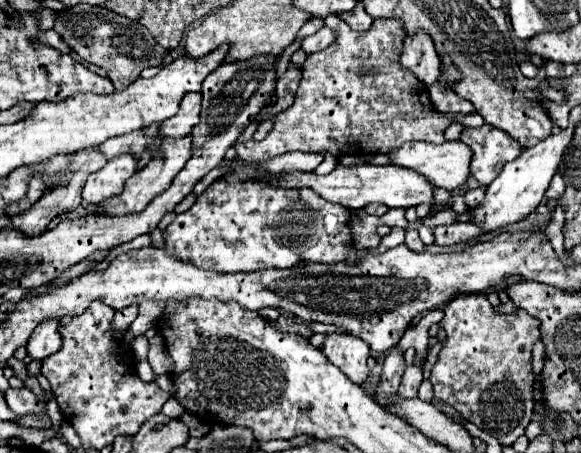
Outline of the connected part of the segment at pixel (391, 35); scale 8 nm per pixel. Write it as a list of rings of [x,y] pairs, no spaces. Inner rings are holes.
[[[327,16],[325,26],[337,32],[335,44],[321,52],[313,52],[303,62],[303,78],[299,90],[295,94],[293,106],[279,112],[273,118],[273,130],[265,140],[255,142],[237,142],[237,154],[241,160],[267,160],[285,152],[301,150],[301,152],[329,152],[331,156],[343,154],[387,154],[397,150],[407,140],[425,140],[433,144],[443,144],[443,132],[451,122],[461,122],[463,126],[481,126],[479,114],[467,116],[449,116],[441,114],[433,108],[427,92],[427,86],[421,84],[413,72],[403,70],[397,52],[403,52],[403,40],[407,36],[405,26],[397,18],[377,18],[367,32],[353,32],[343,20],[337,16]]]

